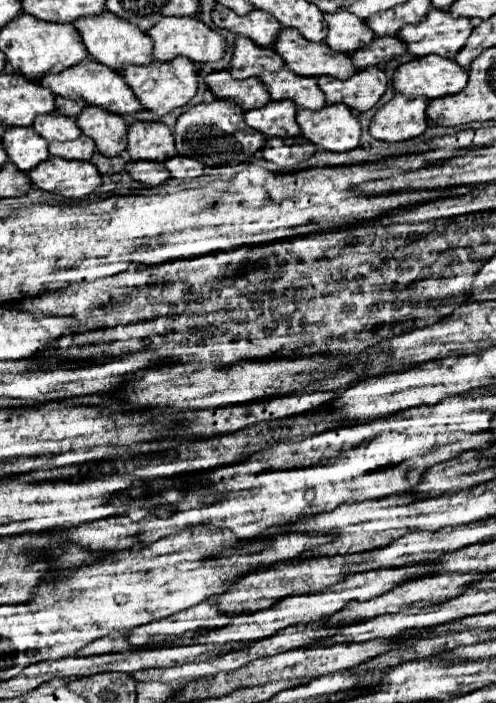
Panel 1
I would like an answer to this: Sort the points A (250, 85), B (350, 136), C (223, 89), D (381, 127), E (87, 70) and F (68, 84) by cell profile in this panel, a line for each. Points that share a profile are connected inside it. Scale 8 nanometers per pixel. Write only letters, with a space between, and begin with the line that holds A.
A C
B
D
E F

